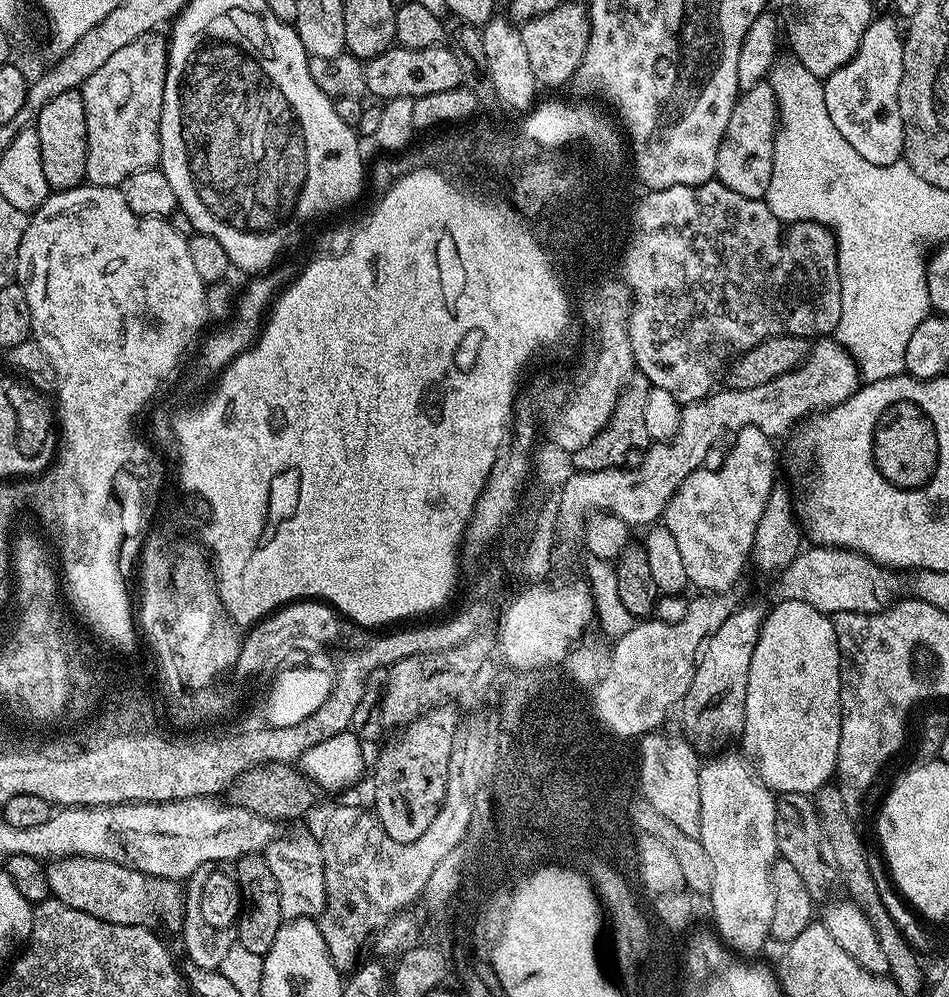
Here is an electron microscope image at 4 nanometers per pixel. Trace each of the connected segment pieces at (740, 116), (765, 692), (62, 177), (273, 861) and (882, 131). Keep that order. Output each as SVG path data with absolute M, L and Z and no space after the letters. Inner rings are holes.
M767 79L741 91L736 97L734 110L730 110L730 122L726 122L726 134L722 134L722 142L718 146L715 179L734 190L734 194L742 194L742 198L764 200L774 166L774 142L779 118L776 95Z
M781 600L760 625L760 637L752 651L750 678L746 686L746 714L742 741L756 759L759 779L773 793L815 794L836 776L840 737L840 674L842 657L831 619L806 606L806 602Z
M74 91L50 98L50 102L46 102L46 106L42 106L42 110L36 115L34 127L38 134L38 142L42 146L42 171L46 173L49 189L52 192L65 192L85 183L88 135L86 134L86 106L83 95L79 91Z
M292 836L289 840L277 838L264 849L263 858L270 866L278 882L278 898L282 902L282 914L288 920L319 918L326 906L326 878L324 877L324 849L321 841L312 836Z
M880 14L868 25L866 34L862 34L862 42L858 42L858 50L846 66L834 70L823 81L824 97L826 98L826 111L830 114L830 122L838 126L838 134L866 158L879 168L885 168L891 164L901 163L904 154L904 127L902 126L902 114L898 110L898 86L902 82L902 70L904 69L904 36L902 28L895 24L897 21L891 15Z

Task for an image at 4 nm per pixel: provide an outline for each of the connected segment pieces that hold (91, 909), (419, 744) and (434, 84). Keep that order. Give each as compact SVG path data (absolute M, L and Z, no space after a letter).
M63 856L60 860L51 861L47 865L48 891L55 899L66 906L74 906L74 910L82 910L94 918L102 918L106 922L114 922L122 926L157 926L164 923L174 934L183 926L185 889L175 880L167 880L161 876L147 876L139 872L135 866L115 860L99 860L93 856Z
M421 715L399 733L400 740L393 744L388 744L380 752L380 757L376 760L376 774L374 784L376 786L376 805L374 811L377 818L382 822L386 834L394 838L394 842L414 842L421 832L430 826L430 822L438 814L438 810L443 808L448 792L448 744L432 744L432 724L436 720L431 720L427 715Z
M399 46L387 48L364 64L364 77L368 87L367 95L377 96L377 101L380 102L394 98L414 101L419 96L438 94L438 90L458 88L462 84L458 61L448 46L424 50L410 50Z

